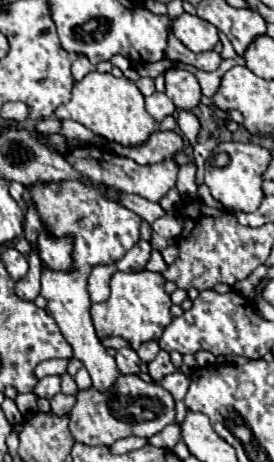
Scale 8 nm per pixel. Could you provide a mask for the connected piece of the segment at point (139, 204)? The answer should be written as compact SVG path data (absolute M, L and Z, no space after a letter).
M122 195L122 207L130 207L130 211L146 219L148 223L154 223L158 217L164 215L164 209L158 203L142 199L140 195Z

